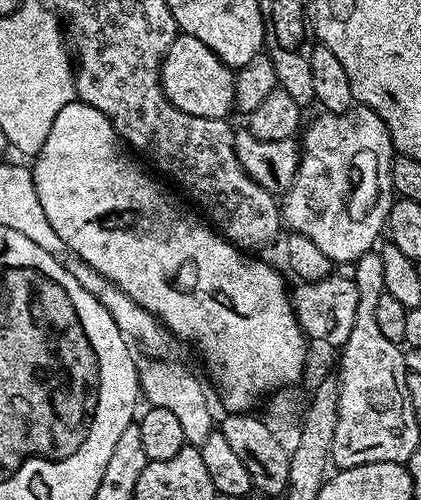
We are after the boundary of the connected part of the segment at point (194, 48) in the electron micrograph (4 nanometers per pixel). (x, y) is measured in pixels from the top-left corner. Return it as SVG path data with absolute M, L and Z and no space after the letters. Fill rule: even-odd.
M179 34L171 42L161 60L161 89L163 94L183 114L199 118L226 119L235 108L235 72L199 38Z

